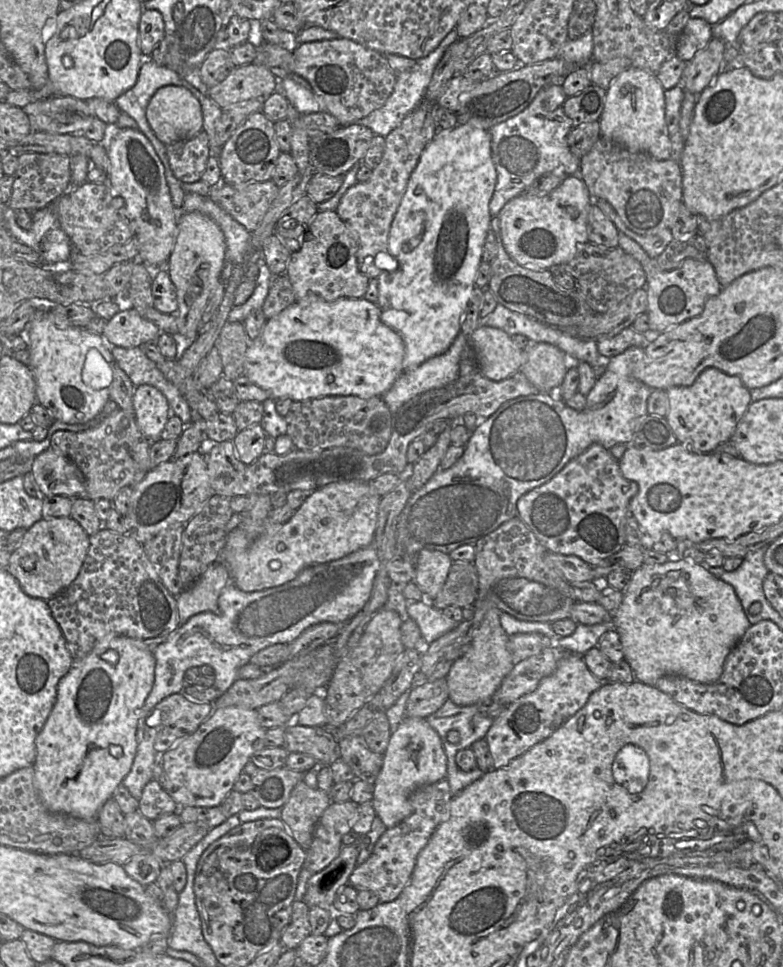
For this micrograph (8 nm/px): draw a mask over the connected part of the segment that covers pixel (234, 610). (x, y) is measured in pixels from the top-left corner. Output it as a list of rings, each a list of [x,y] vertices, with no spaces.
[[[370,544],[338,560],[311,565],[293,580],[260,591],[240,590],[230,575],[230,581],[217,599],[220,614],[212,611],[197,613],[153,647],[154,683],[140,711],[136,755],[121,784],[139,800],[145,785],[155,778],[158,764],[158,754],[154,749],[155,730],[146,725],[146,717],[163,698],[183,692],[186,686],[184,674],[190,667],[211,666],[214,670],[213,686],[223,694],[239,679],[240,667],[258,651],[276,643],[289,644],[314,624],[344,624],[352,618],[369,600],[380,565],[377,551]]]

